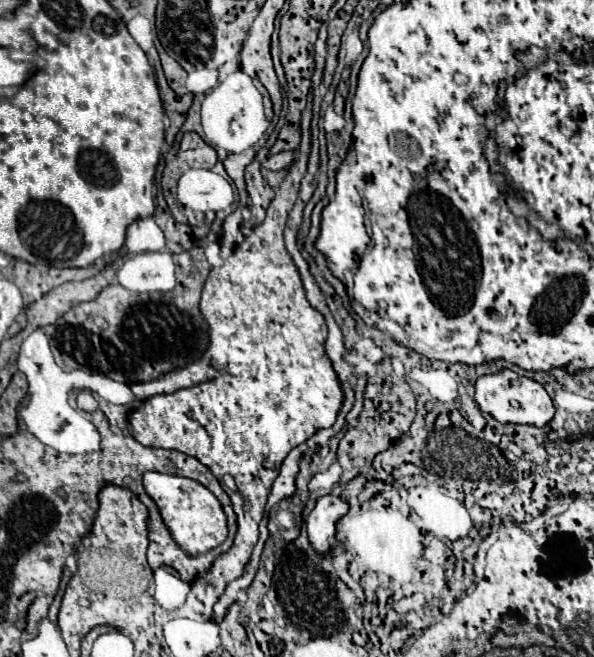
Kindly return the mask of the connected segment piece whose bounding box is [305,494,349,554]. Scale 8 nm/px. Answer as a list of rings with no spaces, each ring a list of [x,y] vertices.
[[[325,494],[317,500],[315,508],[307,516],[307,532],[315,552],[329,552],[329,540],[335,534],[335,522],[349,510],[347,500],[341,494]]]

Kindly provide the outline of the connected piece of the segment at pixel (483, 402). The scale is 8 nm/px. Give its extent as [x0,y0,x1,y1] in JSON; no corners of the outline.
[475,368,553,426]

